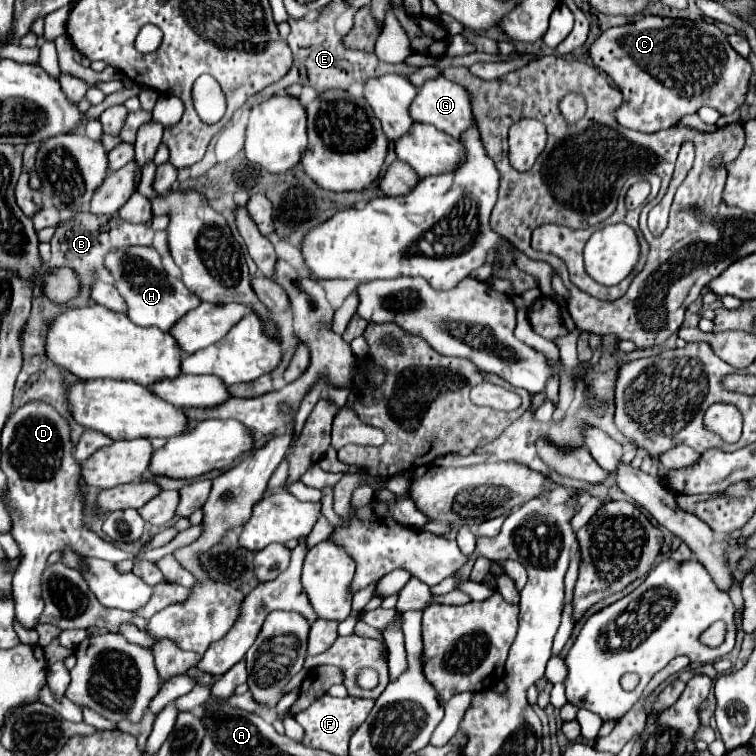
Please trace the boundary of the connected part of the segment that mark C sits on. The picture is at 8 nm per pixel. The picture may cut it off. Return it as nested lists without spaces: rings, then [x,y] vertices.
[[[644,15],[634,23],[606,29],[590,45],[588,53],[592,63],[600,71],[604,71],[624,95],[624,101],[616,111],[616,121],[626,129],[634,129],[642,133],[656,133],[660,129],[670,129],[680,117],[692,115],[704,105],[728,117],[738,107],[742,107],[750,89],[750,75],[752,75],[750,61],[740,57],[730,47],[726,35],[716,25],[706,21]]]

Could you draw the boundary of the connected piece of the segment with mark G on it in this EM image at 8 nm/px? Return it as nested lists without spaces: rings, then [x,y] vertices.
[[[436,77],[436,79],[426,81],[418,89],[418,95],[410,105],[410,115],[416,123],[434,125],[436,129],[460,139],[462,133],[474,125],[474,111],[472,111],[470,99],[472,99],[470,93],[462,85],[454,85],[452,81],[448,81],[444,77]]]

